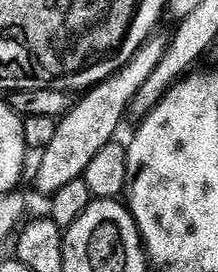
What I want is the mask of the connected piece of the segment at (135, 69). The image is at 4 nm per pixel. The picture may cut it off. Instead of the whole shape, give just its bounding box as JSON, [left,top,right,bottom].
[35,33,170,197]

